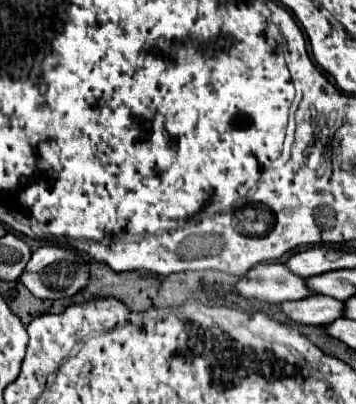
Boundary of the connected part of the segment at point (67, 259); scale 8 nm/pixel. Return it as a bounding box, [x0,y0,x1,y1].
[20,246,90,300]

